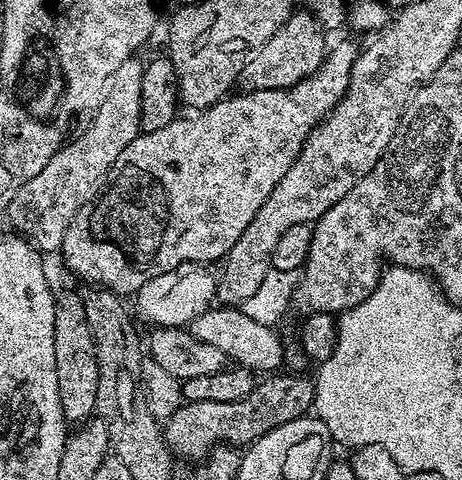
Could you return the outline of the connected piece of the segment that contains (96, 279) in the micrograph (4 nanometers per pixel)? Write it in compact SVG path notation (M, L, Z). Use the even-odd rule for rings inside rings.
M343 40L336 48L334 45L328 51L327 57L323 59L323 65L309 78L302 80L300 84L294 84L291 88L243 90L238 93L240 96L235 96L236 94L228 95L216 104L211 104L208 108L196 111L194 114L187 114L191 116L180 115L178 118L171 120L169 126L161 126L161 130L140 131L139 136L133 138L133 142L129 142L129 146L125 146L125 150L121 150L117 162L113 162L109 183L106 187L98 192L92 200L85 202L85 206L81 206L81 210L77 210L73 222L69 222L69 230L65 230L61 249L61 257L63 256L64 262L67 263L68 270L73 275L80 276L85 282L84 285L109 288L112 292L116 292L118 296L127 298L139 292L141 286L145 286L145 282L157 278L157 274L177 270L177 266L182 264L207 264L212 262L211 260L222 261L227 252L233 249L233 244L237 242L237 238L248 229L249 222L252 222L257 215L257 210L260 210L261 206L264 205L269 194L273 193L274 187L281 181L285 172L289 170L289 166L301 153L302 147L305 146L305 142L311 131L315 129L316 124L326 118L335 109L337 102L341 102L341 98L347 95L351 71L359 53L358 47L354 48L349 41Z

